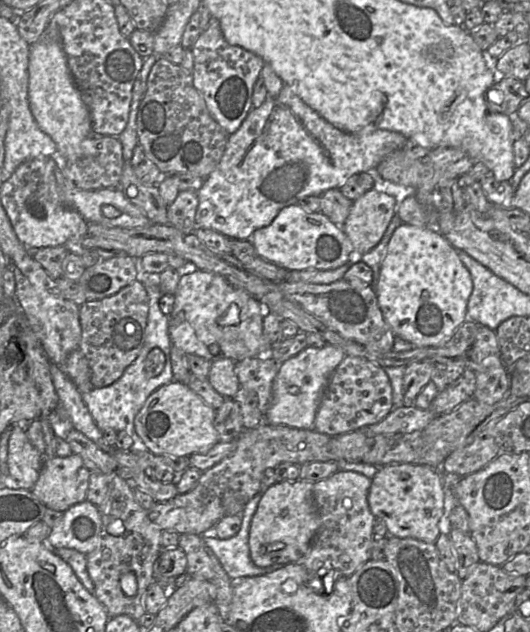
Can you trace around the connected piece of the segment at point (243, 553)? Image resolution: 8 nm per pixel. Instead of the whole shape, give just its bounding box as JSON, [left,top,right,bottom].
[203,491,284,580]

